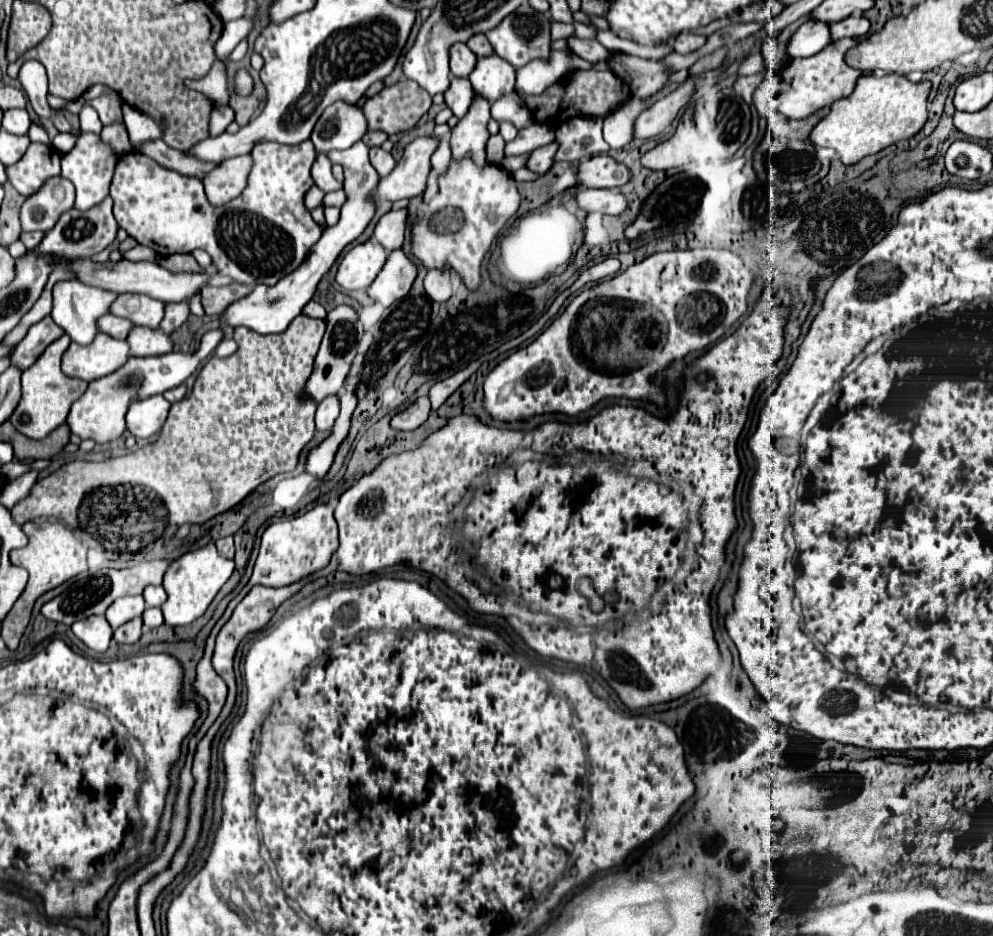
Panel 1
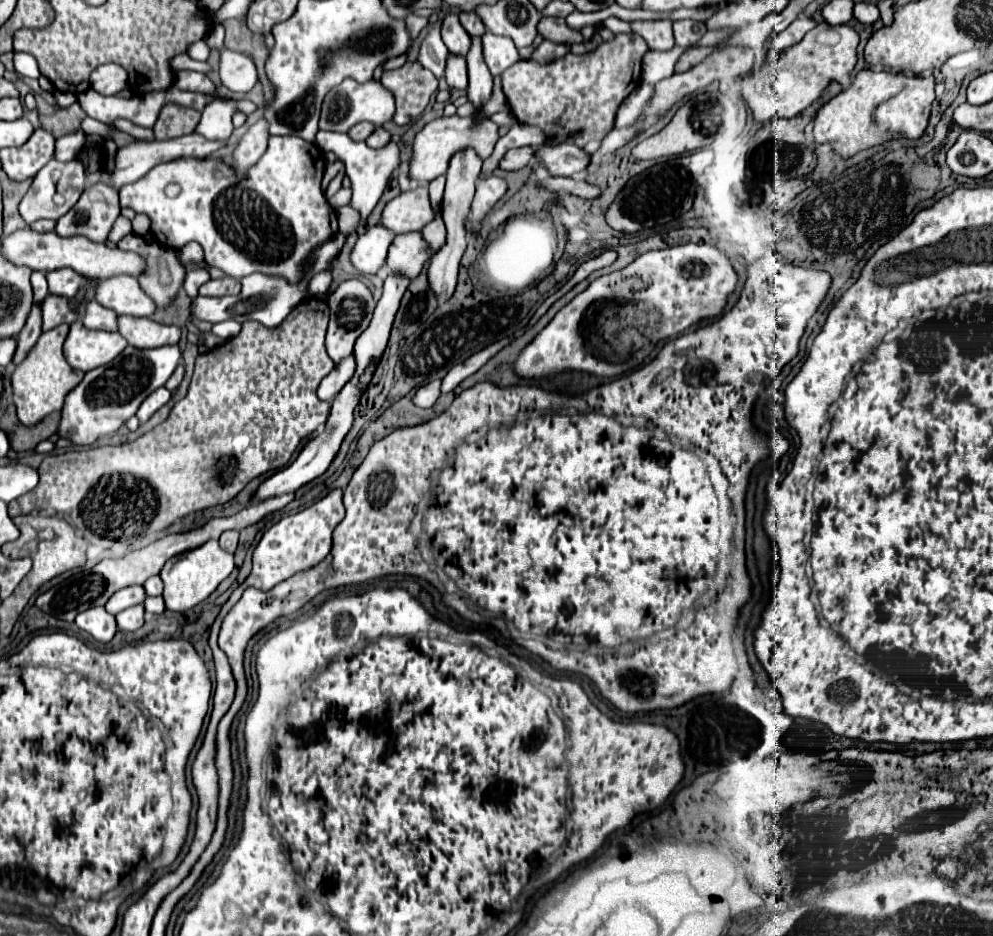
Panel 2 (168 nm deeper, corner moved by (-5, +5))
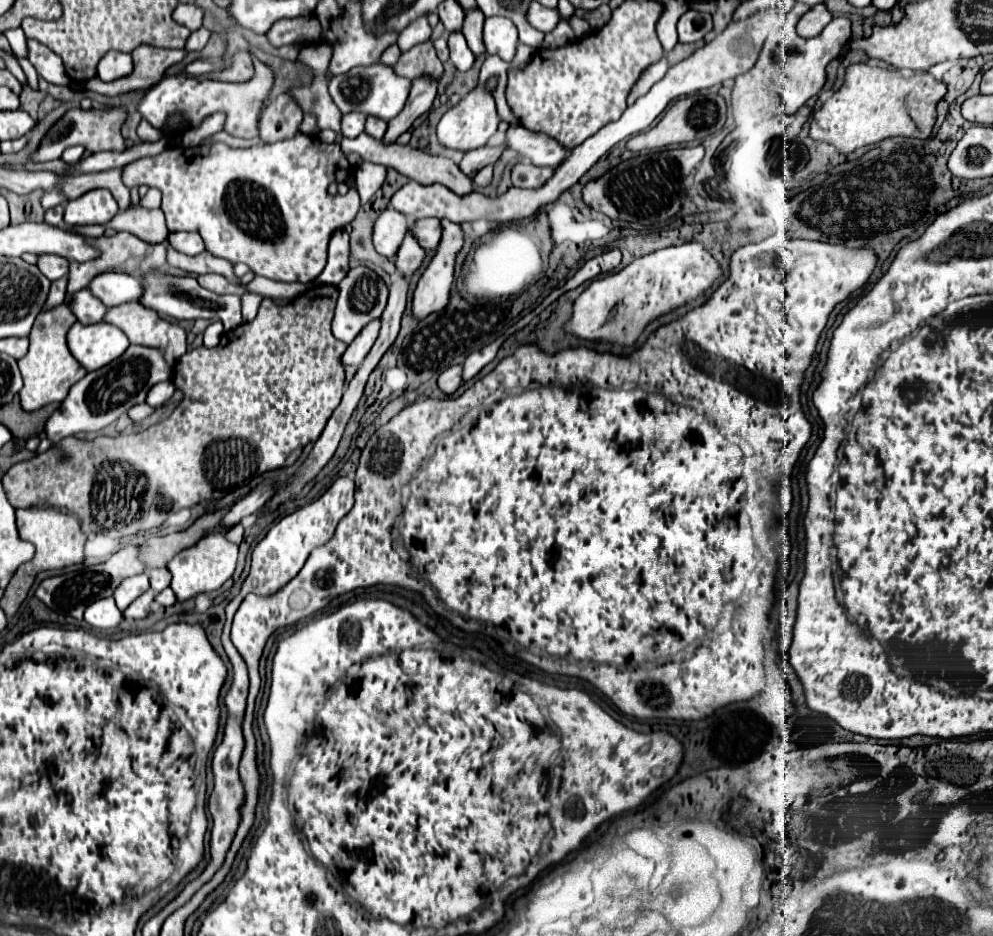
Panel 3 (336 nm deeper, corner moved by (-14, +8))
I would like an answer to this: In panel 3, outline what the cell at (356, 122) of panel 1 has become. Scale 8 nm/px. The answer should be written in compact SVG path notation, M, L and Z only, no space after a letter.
M374 63L368 67L352 67L352 71L342 73L342 75L334 75L330 79L330 95L334 99L334 103L338 105L338 109L342 113L348 111L360 111L364 115L374 115L380 117L384 121L390 121L392 117L396 117L410 93L410 81L396 75L392 67L384 65L384 63Z

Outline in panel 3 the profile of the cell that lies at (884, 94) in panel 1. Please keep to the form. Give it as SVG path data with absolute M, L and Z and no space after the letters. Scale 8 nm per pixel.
M869 59L864 63L856 63L854 65L850 65L848 69L846 69L846 77L844 77L844 83L842 83L842 87L814 113L814 117L812 117L812 123L810 123L810 139L814 139L814 141L826 141L826 143L830 143L830 145L834 145L840 153L852 153L854 149L858 149L858 147L864 147L864 145L872 145L872 143L878 143L878 141L882 141L884 137L918 137L918 139L928 139L930 137L930 133L932 133L932 127L934 127L934 121L936 121L936 103L946 95L946 84L943 80L936 81L934 77L928 73L930 67L926 69L926 71L914 71L914 69L906 69L906 67L902 67L902 69L896 69L896 67L890 65L881 65L875 59Z

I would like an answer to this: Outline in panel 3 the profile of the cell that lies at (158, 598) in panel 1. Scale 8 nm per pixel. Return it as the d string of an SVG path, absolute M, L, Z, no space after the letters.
M166 567L150 571L150 587L154 589L154 593L160 593L168 585L170 585L170 571Z

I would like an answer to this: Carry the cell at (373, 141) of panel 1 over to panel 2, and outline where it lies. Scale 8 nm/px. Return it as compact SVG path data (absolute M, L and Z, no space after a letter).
M361 122L359 126L353 126L353 128L351 128L349 136L355 138L355 140L367 140L367 138L375 132L375 128L377 128L377 126L373 126L371 122Z

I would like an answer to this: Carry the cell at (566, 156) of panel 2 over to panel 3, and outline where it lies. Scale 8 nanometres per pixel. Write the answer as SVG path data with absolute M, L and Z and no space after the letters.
M510 125L506 131L506 147L514 149L520 159L540 167L556 167L566 157L566 149L552 137L536 131L528 131L522 125Z

